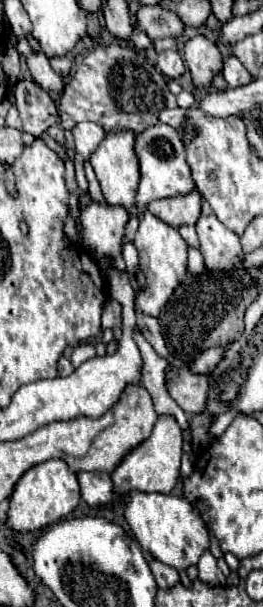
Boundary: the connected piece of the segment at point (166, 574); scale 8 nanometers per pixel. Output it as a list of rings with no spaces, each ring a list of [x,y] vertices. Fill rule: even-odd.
[[[149,559],[149,569],[151,569],[151,573],[153,573],[153,577],[155,577],[155,581],[161,589],[173,587],[173,585],[179,583],[177,569],[173,569],[173,567],[157,561],[157,559]]]

